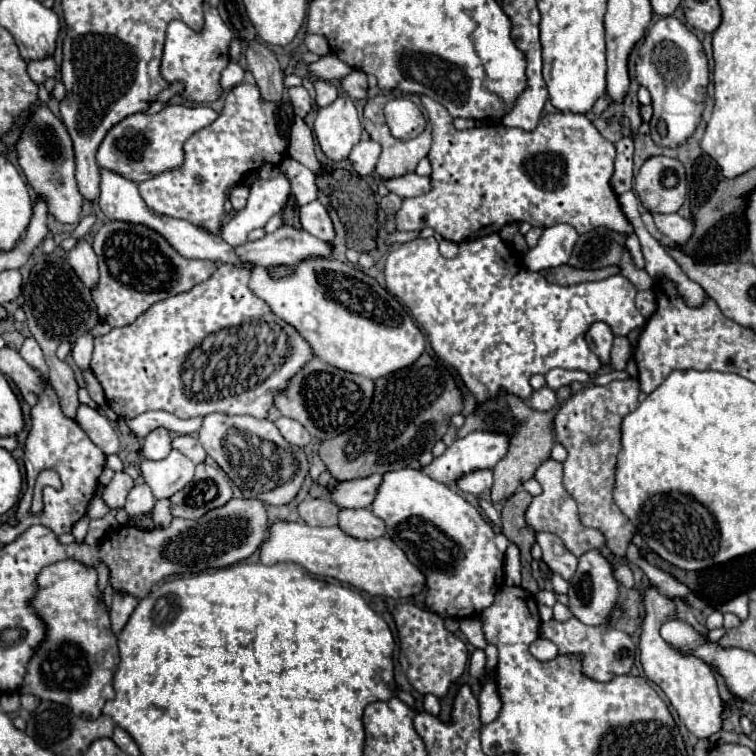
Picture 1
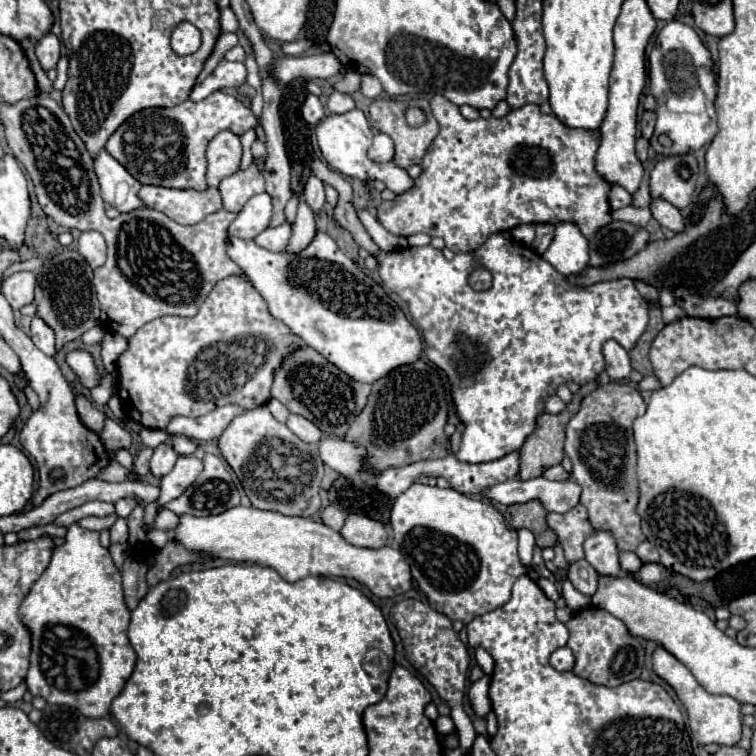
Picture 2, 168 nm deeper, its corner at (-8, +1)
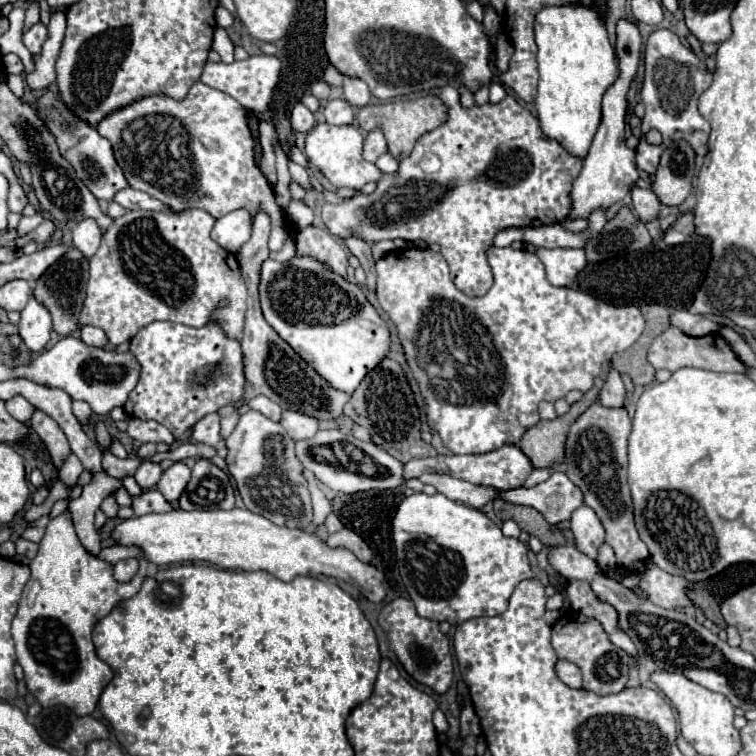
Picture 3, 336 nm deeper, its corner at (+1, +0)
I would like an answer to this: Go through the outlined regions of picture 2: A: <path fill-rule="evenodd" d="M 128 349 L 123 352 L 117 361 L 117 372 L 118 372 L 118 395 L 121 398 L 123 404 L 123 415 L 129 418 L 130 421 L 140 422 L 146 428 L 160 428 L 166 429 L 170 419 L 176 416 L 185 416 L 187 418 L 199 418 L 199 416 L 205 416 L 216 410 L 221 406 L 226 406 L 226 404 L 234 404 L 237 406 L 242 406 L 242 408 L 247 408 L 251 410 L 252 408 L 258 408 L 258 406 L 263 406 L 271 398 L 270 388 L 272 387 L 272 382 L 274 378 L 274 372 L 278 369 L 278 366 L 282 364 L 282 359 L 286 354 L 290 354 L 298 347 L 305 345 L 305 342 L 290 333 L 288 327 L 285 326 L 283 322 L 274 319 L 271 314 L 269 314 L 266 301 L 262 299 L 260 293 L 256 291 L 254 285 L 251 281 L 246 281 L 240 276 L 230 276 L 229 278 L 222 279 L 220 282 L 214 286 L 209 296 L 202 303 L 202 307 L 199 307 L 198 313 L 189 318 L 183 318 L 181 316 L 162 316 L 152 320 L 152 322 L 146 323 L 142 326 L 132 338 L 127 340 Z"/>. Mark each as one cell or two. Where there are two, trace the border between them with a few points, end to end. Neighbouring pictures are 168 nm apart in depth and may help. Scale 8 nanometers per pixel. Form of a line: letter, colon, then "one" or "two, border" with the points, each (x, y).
A: one

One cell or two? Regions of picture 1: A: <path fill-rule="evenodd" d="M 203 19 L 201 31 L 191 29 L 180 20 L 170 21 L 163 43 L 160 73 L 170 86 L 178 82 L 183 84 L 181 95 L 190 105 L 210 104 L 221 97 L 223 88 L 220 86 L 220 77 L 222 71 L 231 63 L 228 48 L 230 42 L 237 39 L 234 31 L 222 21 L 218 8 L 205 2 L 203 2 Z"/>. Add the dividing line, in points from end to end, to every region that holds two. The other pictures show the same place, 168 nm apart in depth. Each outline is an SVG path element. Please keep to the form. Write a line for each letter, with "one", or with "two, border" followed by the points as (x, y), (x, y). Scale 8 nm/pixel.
A: one

